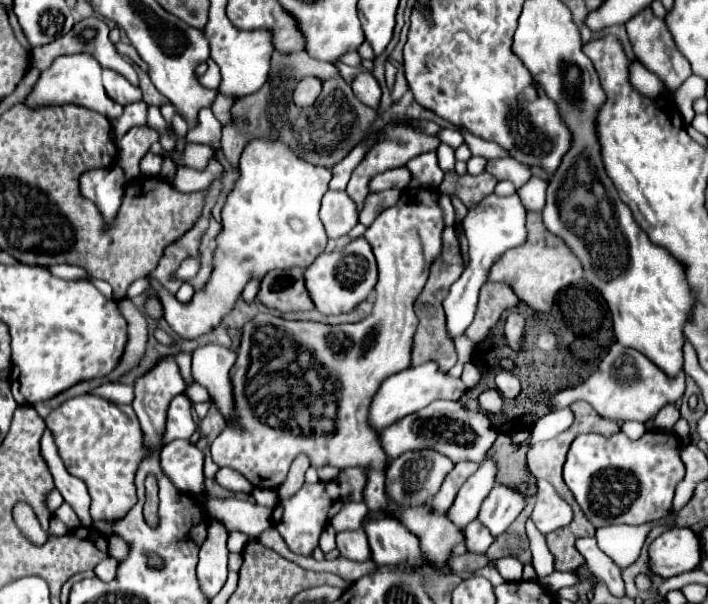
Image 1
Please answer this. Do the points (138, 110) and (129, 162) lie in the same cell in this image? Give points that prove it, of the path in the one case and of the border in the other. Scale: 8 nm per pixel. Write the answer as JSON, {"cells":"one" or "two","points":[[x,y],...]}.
{"cells":"two","points":[[117,142],[123,139],[127,132],[131,130],[131,128],[134,128],[135,126],[146,125]]}

